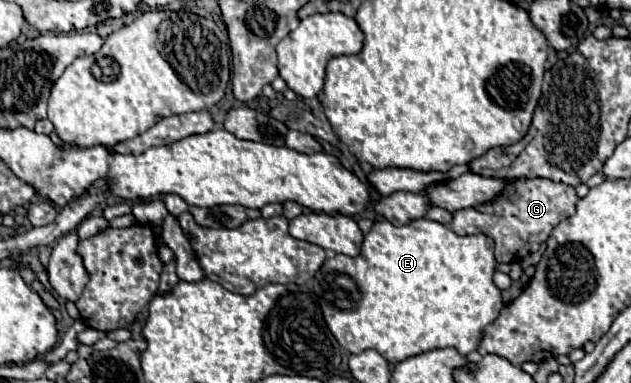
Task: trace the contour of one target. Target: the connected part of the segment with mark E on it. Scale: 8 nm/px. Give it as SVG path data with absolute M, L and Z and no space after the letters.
M386 218L376 220L364 236L360 254L348 258L336 254L326 258L314 274L312 290L318 296L324 320L338 344L350 354L368 348L378 350L390 364L402 362L414 354L452 346L462 356L474 352L482 340L484 328L498 318L502 308L502 292L492 282L496 270L494 240L484 234L458 236L448 226L418 218L404 226L392 226Z

